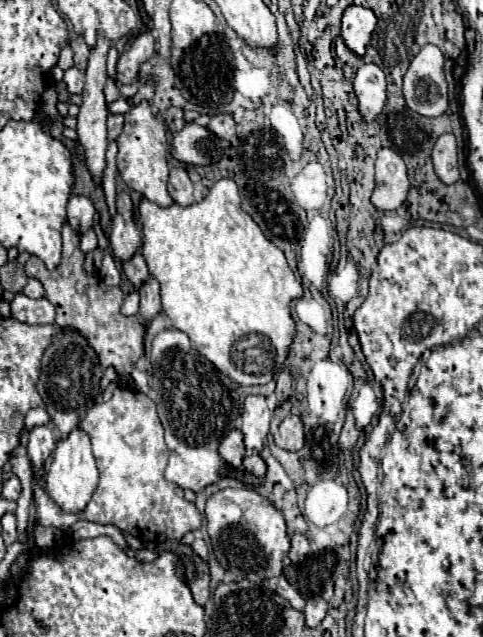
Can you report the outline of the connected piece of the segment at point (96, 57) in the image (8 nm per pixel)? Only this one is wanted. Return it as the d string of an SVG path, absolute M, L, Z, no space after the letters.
M105 38L97 40L97 46L91 50L89 56L89 66L87 66L87 78L85 78L85 90L83 90L83 102L79 106L79 116L77 116L77 134L79 134L79 142L83 146L85 152L85 160L87 160L87 168L93 176L93 180L97 184L101 184L103 180L103 170L105 170L105 150L107 150L107 104L103 98L103 86L107 80L107 70L105 70L105 60L107 60L107 52L111 48L111 42Z

